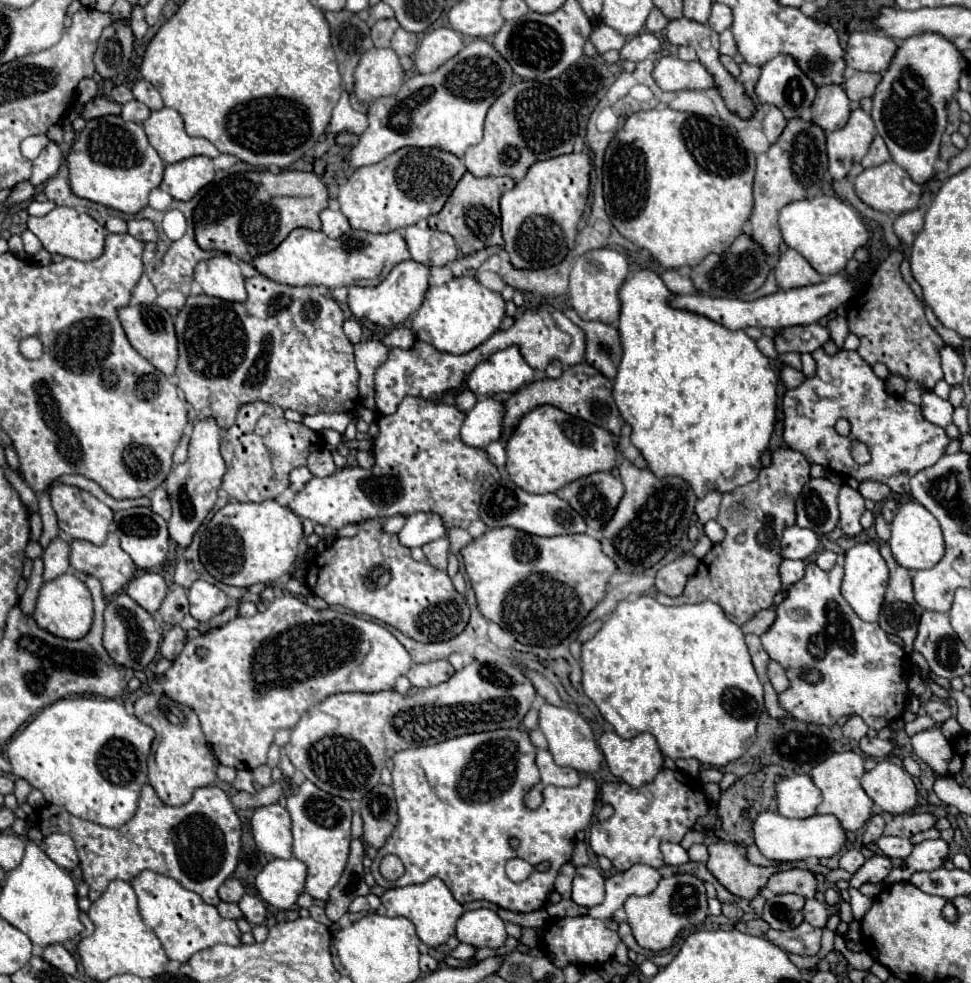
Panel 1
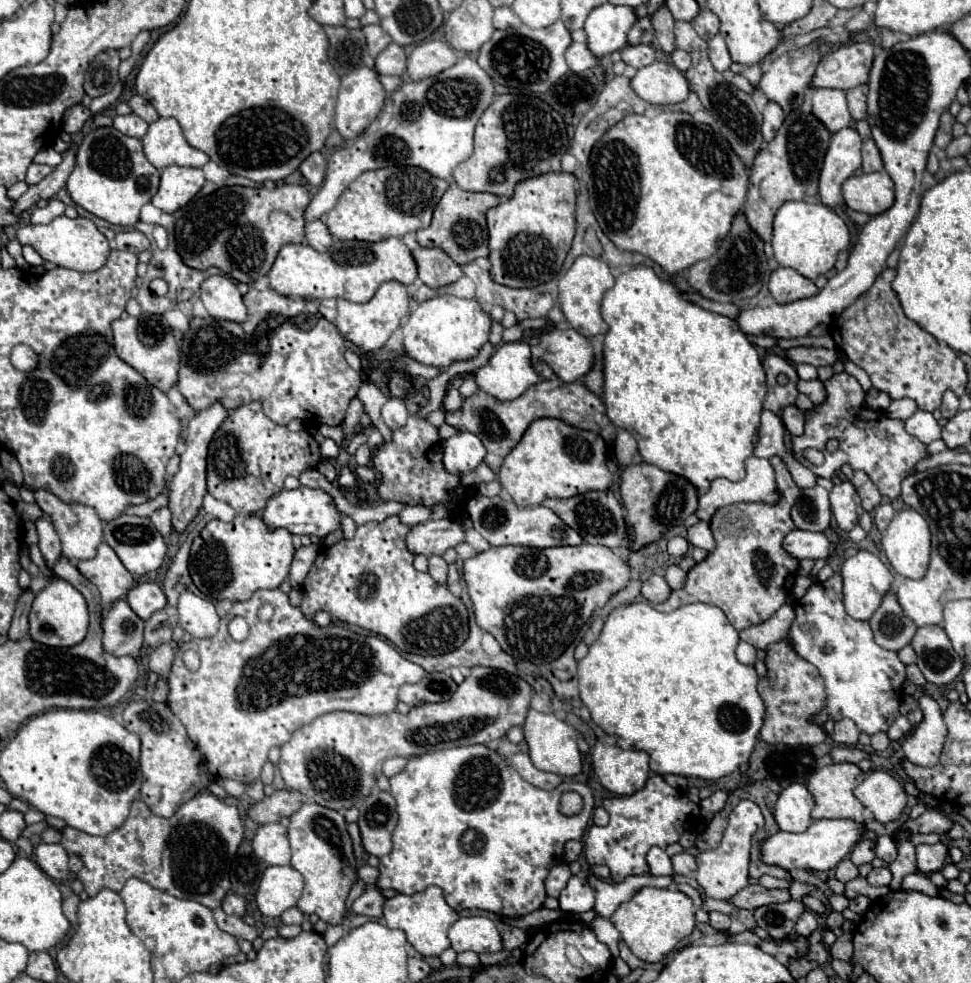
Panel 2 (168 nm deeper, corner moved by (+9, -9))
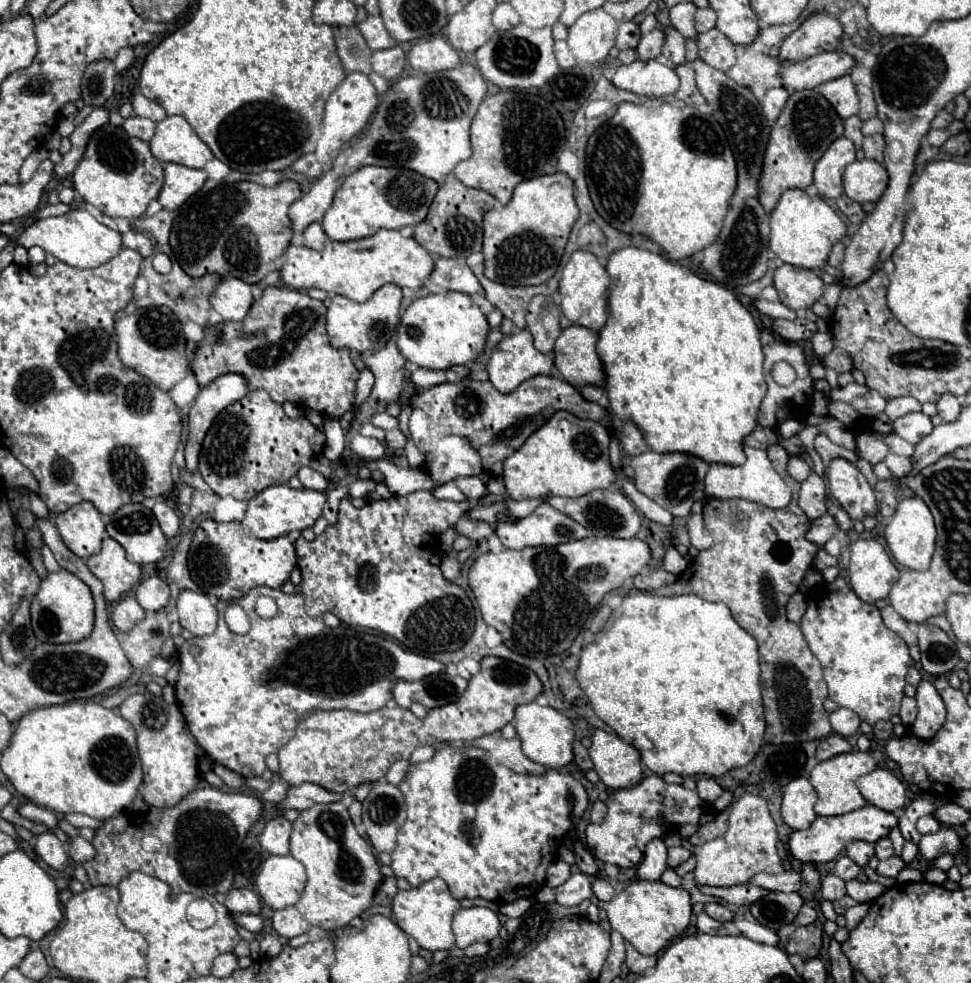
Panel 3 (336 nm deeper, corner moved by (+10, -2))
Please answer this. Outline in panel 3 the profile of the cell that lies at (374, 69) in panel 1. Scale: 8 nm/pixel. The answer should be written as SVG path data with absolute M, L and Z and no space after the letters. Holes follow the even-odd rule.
M362 72L346 74L346 78L334 88L334 92L326 100L322 138L320 138L318 148L316 148L316 156L324 166L330 166L332 158L340 150L340 146L344 142L348 142L352 136L356 136L368 124L376 106L378 106L378 92L374 88L374 84L368 80L368 76Z

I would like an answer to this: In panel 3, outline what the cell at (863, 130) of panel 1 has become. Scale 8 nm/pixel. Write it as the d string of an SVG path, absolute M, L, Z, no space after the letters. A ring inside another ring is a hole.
M840 136L830 144L830 148L818 160L816 170L814 170L814 184L822 198L836 200L844 192L842 172L848 164L856 160L856 152L858 152L856 144L850 138Z

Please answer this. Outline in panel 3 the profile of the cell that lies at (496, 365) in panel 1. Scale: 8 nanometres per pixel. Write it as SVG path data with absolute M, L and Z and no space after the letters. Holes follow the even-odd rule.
M516 330L510 336L502 338L498 342L498 346L492 350L492 356L486 364L486 372L490 376L492 386L502 394L514 392L524 380L528 380L536 374L550 374L550 368L552 368L552 356L544 356L534 348L532 334L528 330Z

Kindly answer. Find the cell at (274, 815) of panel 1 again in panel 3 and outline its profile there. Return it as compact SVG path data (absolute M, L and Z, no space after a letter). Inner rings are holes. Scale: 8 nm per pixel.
M276 816L266 822L262 834L258 836L260 846L270 854L288 854L288 838L292 832L292 824L284 816Z

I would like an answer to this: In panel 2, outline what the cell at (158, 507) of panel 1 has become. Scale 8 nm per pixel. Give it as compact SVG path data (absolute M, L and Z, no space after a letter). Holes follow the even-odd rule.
M167 507L163 509L157 509L153 515L151 515L151 521L153 525L157 527L157 531L163 535L163 537L169 537L173 533L173 525L171 525L171 511Z

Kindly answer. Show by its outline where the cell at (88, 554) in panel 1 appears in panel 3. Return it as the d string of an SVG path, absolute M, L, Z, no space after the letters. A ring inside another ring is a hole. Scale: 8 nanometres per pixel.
M104 536L102 550L90 556L86 564L90 572L104 582L104 596L110 602L116 602L122 594L132 590L140 578L140 566L128 562L124 548L110 536Z

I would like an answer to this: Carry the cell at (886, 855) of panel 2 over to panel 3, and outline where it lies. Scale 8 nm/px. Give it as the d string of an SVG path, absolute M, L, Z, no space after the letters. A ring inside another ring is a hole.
M880 838L880 840L878 840L874 846L876 846L876 856L878 856L880 860L894 856L894 850L892 850L892 842L890 842L888 838Z

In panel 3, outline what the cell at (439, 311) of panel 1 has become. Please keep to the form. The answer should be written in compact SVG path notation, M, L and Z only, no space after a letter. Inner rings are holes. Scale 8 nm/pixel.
M452 290L444 294L428 294L416 298L402 314L398 324L398 348L406 360L422 368L446 370L448 366L476 360L484 352L488 330L486 316L468 294Z

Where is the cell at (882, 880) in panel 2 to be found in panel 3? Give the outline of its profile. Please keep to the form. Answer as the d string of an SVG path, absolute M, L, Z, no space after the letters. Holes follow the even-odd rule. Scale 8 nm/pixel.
M892 856L892 858L880 860L876 872L878 872L880 876L892 876L892 878L896 878L898 872L900 872L905 866L906 864L902 862L898 856Z

